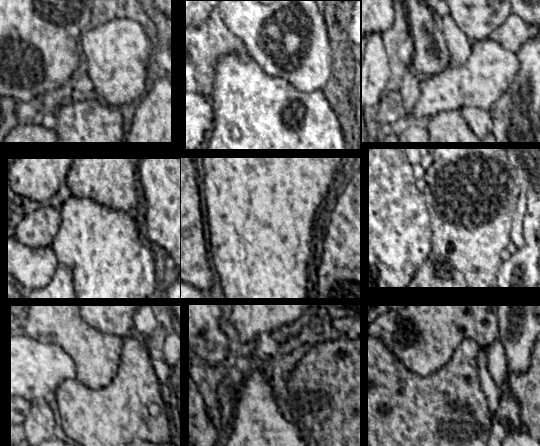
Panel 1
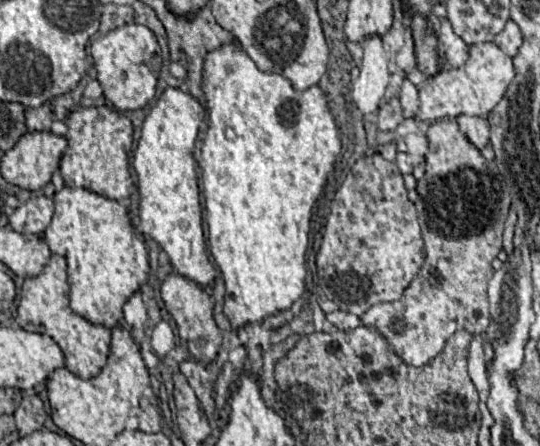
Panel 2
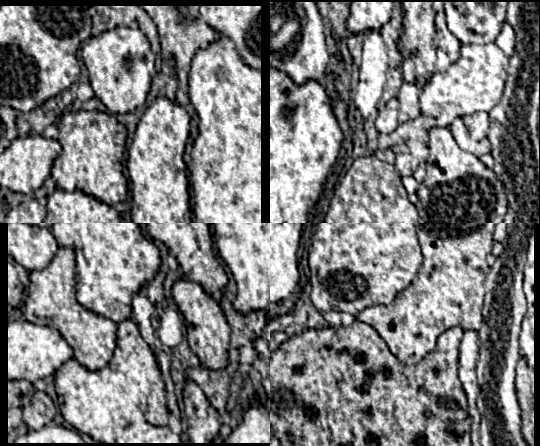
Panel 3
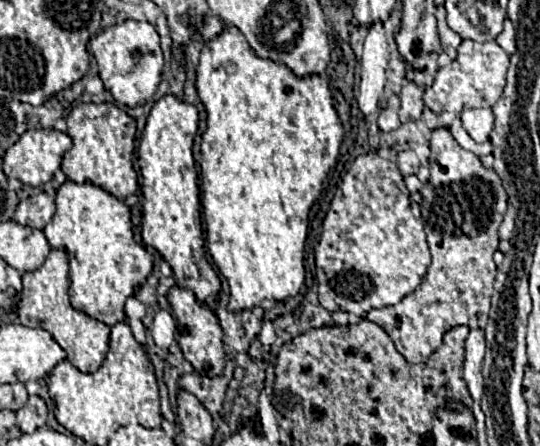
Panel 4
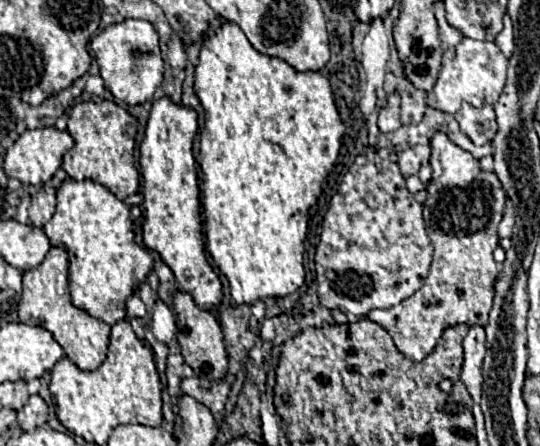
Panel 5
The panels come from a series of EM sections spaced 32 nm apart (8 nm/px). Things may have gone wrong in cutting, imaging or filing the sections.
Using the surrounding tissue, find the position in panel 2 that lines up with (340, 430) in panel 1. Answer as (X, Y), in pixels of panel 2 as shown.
(331, 423)

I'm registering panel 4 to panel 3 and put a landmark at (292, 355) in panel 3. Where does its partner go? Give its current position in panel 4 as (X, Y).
(299, 355)

